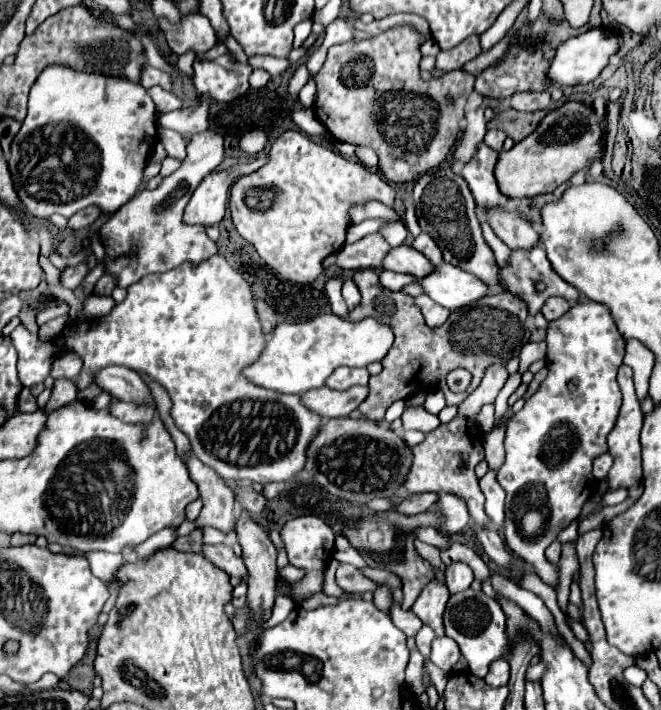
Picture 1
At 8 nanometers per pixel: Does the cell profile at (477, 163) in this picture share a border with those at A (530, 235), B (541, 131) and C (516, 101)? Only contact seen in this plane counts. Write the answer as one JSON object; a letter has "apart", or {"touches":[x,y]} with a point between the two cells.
{"A":{"touches":[497,209]},"B":{"touches":[498,184]},"C":"apart"}

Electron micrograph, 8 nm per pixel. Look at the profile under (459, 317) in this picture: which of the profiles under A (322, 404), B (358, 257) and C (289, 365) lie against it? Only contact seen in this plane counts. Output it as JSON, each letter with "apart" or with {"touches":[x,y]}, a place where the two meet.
{"A":{"touches":[366,398]},"B":{"touches":[367,268]},"C":{"touches":[382,323]}}

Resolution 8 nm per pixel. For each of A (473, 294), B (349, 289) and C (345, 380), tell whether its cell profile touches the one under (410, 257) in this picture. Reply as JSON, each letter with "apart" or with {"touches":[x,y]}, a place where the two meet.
{"A":{"touches":[428,274]},"B":"apart","C":"apart"}

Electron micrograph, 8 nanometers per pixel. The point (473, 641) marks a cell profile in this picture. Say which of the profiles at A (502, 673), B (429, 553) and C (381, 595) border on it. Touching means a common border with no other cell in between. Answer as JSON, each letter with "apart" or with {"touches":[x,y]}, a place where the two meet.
{"A":{"touches":[491,664]},"B":"apart","C":"apart"}

